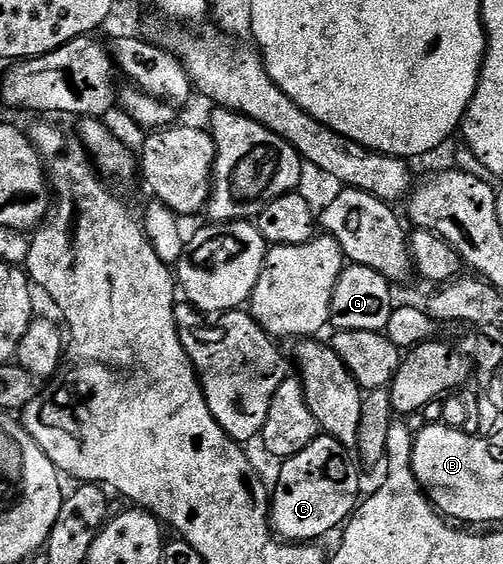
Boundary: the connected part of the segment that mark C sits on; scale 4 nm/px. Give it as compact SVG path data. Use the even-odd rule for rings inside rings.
M320 434L312 444L305 446L305 450L282 461L283 469L275 488L273 484L273 495L269 500L271 530L278 539L284 542L319 542L334 528L339 530L346 525L361 500L359 472L351 456L340 440Z

